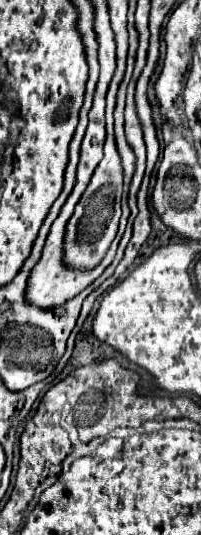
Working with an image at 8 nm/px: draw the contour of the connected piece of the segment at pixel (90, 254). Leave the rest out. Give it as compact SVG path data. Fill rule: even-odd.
M113 74L109 90L107 90L107 140L103 146L103 160L97 164L89 186L85 188L81 200L75 206L73 216L67 222L65 228L65 240L63 240L63 260L69 264L69 268L95 268L107 254L115 234L117 224L121 216L121 192L123 192L123 168L119 162L119 154L115 148L115 136L113 136L113 108L115 108L115 94L119 86L119 74Z

